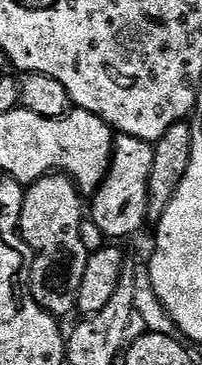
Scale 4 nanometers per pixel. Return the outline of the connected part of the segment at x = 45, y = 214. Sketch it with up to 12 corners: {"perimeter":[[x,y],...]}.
{"perimeter":[[51,173],[25,188],[18,229],[30,291],[55,317],[78,311],[91,257],[84,195]]}

